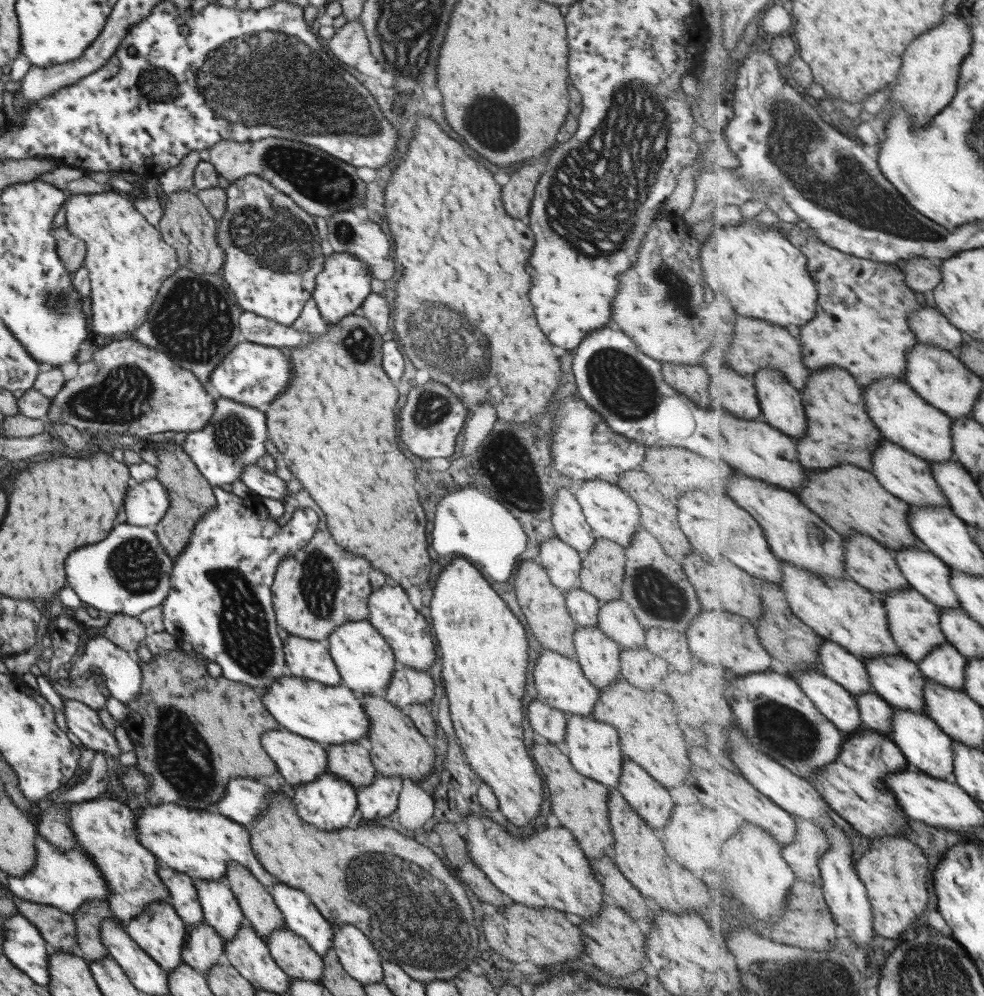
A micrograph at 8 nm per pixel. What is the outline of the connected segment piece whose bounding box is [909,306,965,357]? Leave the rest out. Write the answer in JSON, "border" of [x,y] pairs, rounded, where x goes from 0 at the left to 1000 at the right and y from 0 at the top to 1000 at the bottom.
{"border":[[[934,307],[934,311],[924,317],[924,325],[936,345],[950,345],[973,358],[977,357],[977,349],[981,345],[979,333],[968,327],[952,308]]]}

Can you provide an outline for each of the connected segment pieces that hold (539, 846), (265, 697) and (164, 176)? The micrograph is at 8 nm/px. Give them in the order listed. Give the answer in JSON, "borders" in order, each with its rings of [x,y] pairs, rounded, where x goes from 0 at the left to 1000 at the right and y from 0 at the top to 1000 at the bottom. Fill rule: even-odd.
{"borders":[[[[477,814],[471,821],[476,835],[473,842],[477,862],[491,874],[515,904],[540,912],[562,912],[584,924],[603,924],[613,908],[613,891],[603,881],[599,864],[584,840],[572,830],[543,831],[535,841],[514,835],[491,817]]],[[[290,676],[285,683],[277,683],[273,691],[264,697],[267,710],[286,731],[318,743],[329,752],[355,745],[369,746],[375,735],[375,722],[367,710],[366,701],[353,690],[330,689],[318,683],[310,683]]],[[[196,152],[188,156],[176,169],[172,169],[161,178],[162,186],[169,196],[178,192],[196,191],[196,173],[198,167],[208,160],[208,153]]]]}

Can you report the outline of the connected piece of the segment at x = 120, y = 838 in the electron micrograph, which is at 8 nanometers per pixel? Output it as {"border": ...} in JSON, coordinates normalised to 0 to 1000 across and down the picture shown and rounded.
{"border":[[[99,800],[72,807],[68,818],[74,842],[78,844],[77,851],[92,860],[107,883],[107,891],[111,895],[109,907],[119,924],[128,927],[151,908],[171,905],[172,895],[160,881],[162,865],[153,854],[141,846],[137,834],[137,816],[133,811],[117,802]]]}

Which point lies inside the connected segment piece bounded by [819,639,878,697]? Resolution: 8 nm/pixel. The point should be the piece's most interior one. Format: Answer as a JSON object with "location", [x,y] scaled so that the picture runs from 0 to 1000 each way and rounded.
{"location":[852,666]}

